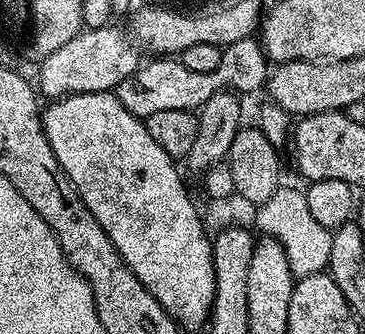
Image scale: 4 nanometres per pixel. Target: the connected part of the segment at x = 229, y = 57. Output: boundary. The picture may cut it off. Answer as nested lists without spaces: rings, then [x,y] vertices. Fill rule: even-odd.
[[[257,38],[241,39],[221,48],[222,60],[215,71],[193,71],[174,57],[154,57],[151,63],[143,62],[116,89],[120,105],[138,119],[145,121],[152,113],[163,109],[184,109],[197,112],[208,101],[208,97],[223,93],[237,93],[245,97],[258,91],[268,83],[268,60],[266,51]]]

